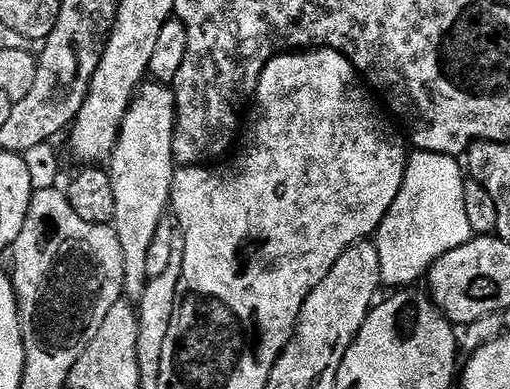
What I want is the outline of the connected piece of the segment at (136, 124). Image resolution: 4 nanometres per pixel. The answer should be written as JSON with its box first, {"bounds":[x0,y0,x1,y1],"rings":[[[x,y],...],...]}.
{"bounds":[109,80,177,300],"rings":[[[154,80],[144,81],[123,114],[123,122],[119,125],[119,140],[109,159],[113,200],[117,200],[113,225],[117,240],[121,240],[121,256],[125,260],[123,293],[131,300],[142,298],[146,290],[149,281],[149,248],[155,242],[157,228],[171,205],[171,185],[177,169],[173,156],[174,131],[174,89]]]}

